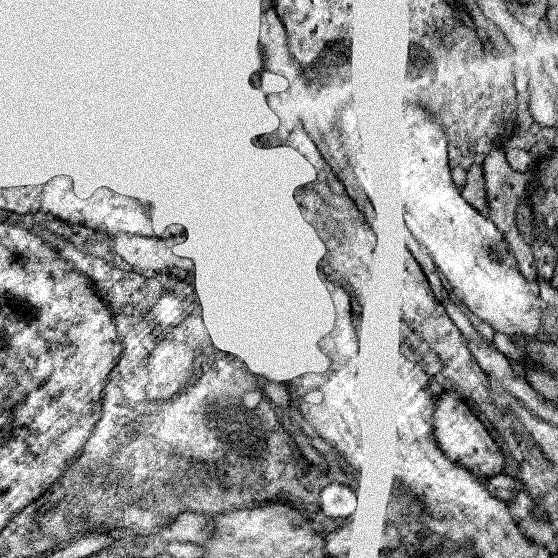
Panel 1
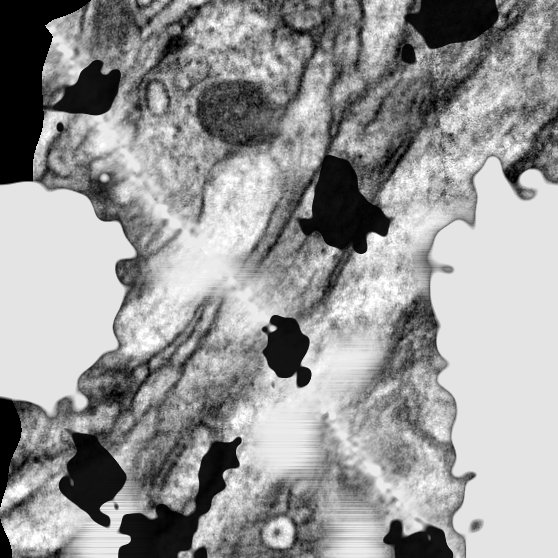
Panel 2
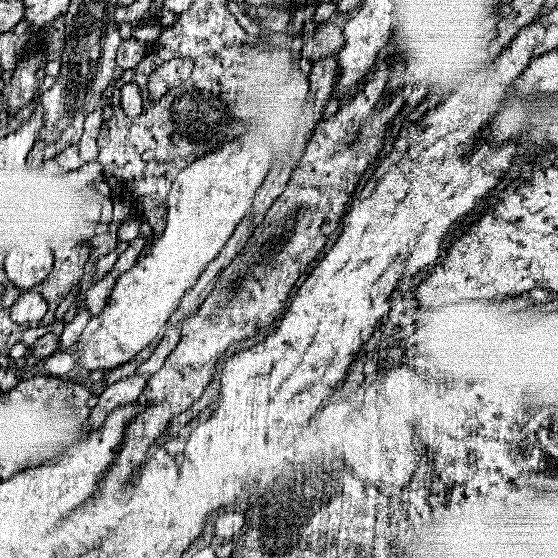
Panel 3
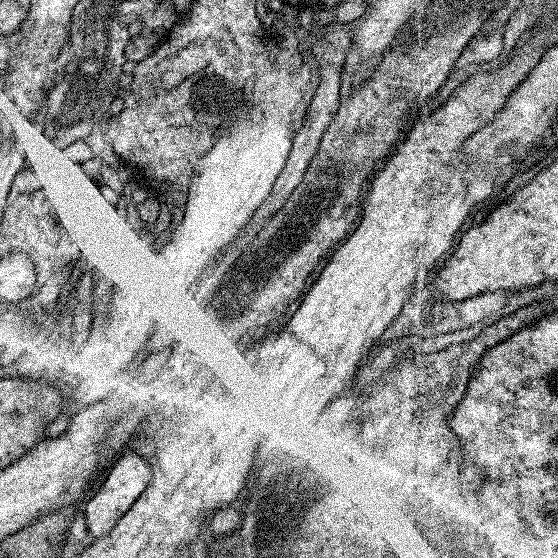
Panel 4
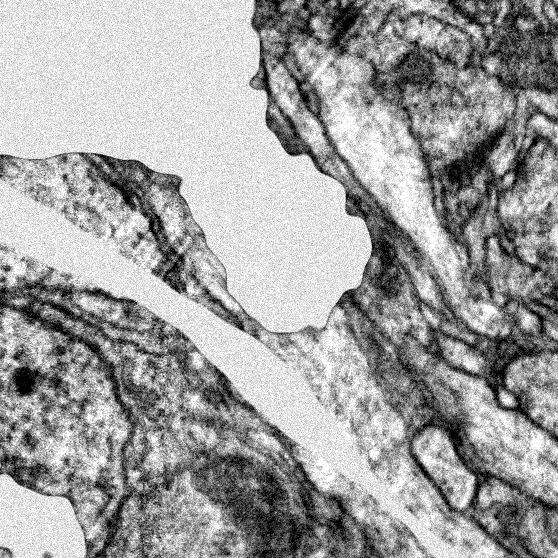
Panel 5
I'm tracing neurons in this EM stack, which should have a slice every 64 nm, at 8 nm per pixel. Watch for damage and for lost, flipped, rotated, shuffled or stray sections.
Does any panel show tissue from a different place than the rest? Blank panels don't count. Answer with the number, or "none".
none

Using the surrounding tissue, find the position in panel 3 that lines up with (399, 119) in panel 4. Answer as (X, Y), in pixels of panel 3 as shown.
(387, 126)

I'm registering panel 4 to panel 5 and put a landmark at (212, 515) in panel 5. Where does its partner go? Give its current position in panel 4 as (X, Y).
(332, 510)

